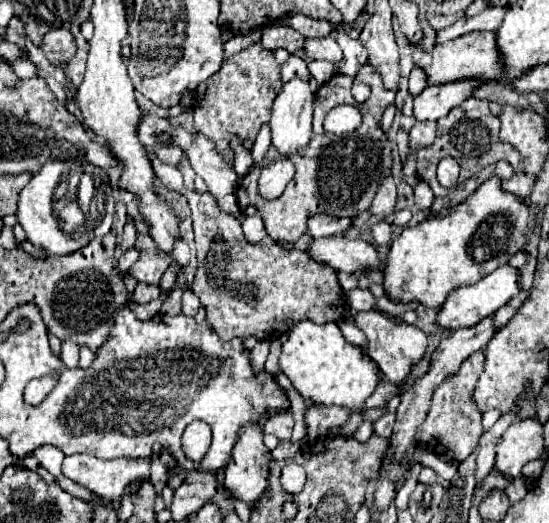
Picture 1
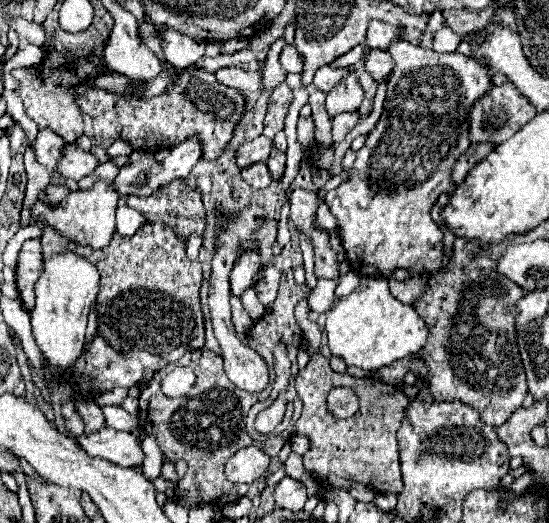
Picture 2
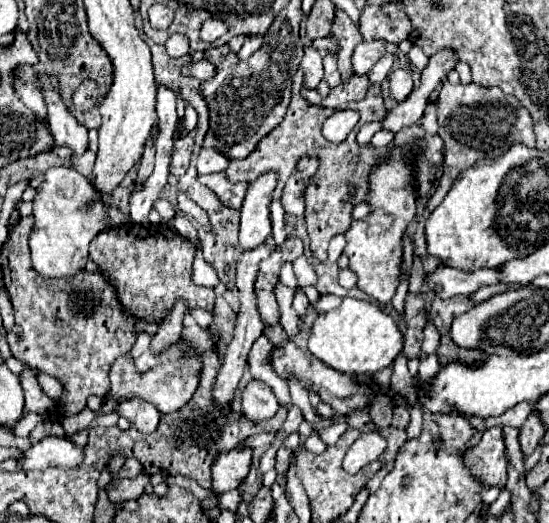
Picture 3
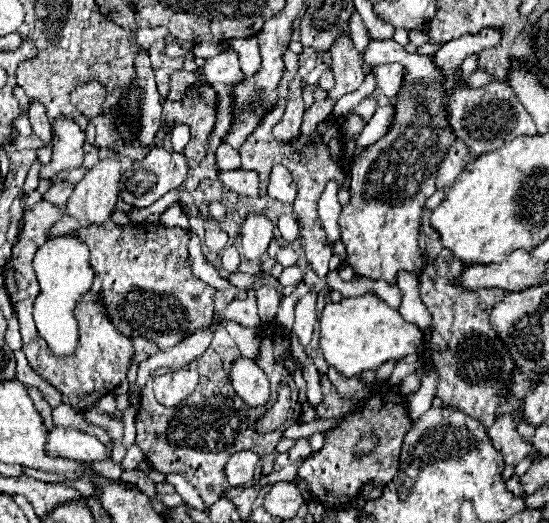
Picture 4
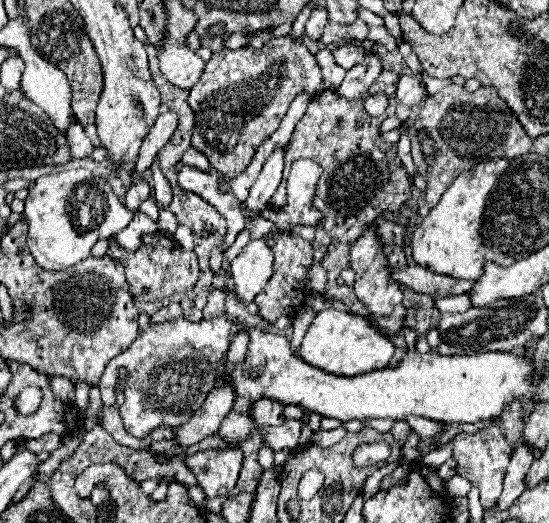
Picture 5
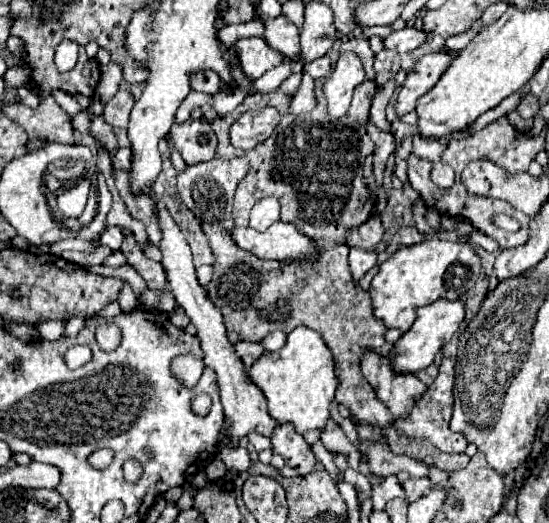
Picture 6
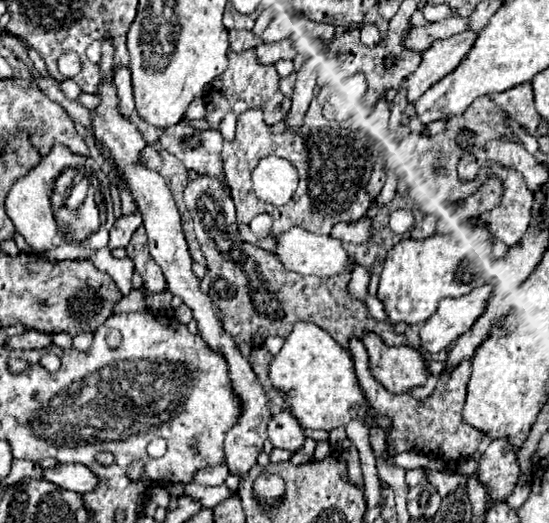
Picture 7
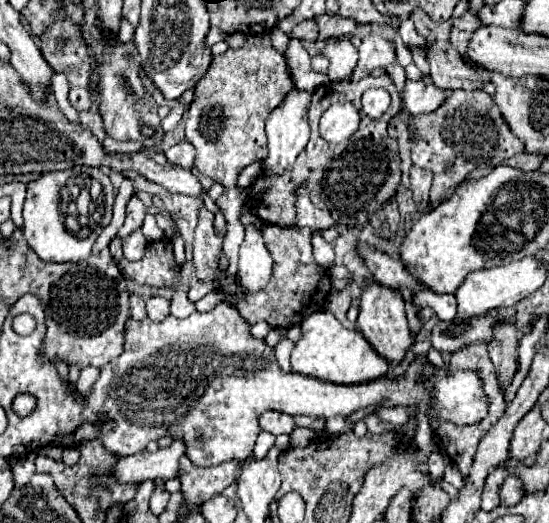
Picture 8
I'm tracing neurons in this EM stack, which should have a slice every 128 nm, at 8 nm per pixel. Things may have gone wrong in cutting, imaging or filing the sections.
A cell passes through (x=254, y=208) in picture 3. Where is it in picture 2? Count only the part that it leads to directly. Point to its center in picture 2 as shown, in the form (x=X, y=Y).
(x=242, y=275)

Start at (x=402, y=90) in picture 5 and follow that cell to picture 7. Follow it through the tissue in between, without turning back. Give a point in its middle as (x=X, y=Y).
(x=524, y=38)

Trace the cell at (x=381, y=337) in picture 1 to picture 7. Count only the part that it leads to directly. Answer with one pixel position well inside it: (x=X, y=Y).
(x=397, y=368)

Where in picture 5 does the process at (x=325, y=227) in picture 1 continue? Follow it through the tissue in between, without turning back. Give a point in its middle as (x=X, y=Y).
(x=300, y=211)

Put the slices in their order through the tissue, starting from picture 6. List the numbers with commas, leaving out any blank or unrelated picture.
6, 7, 1, 8, 5, 3, 4, 2

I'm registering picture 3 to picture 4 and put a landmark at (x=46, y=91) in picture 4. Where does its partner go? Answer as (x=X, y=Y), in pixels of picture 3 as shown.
(x=46, y=91)

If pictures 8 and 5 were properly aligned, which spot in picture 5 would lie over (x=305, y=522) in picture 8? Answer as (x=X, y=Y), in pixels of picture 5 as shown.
(x=305, y=522)

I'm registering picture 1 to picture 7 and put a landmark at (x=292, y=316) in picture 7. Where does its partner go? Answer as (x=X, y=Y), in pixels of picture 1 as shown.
(x=290, y=313)

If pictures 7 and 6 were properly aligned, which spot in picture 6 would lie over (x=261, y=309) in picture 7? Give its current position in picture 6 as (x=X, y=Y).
(x=259, y=306)

